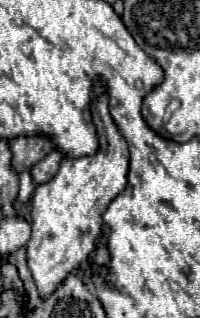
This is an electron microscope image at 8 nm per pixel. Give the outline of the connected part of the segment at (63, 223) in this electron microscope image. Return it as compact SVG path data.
M101 83L95 85L93 121L99 135L99 151L93 157L63 159L59 173L43 185L35 187L31 199L33 233L25 245L27 267L37 285L39 297L49 297L69 273L77 271L95 249L95 239L101 233L101 215L107 205L125 189L129 169L129 149L107 109L107 95Z

